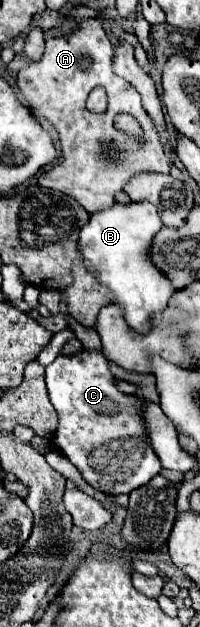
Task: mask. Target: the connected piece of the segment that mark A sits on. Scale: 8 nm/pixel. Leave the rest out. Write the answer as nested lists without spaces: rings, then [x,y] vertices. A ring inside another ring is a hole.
[[[97,18],[81,20],[69,36],[49,38],[43,58],[19,72],[17,86],[35,110],[35,118],[53,124],[61,142],[61,160],[39,176],[41,186],[59,190],[75,198],[85,210],[97,212],[115,202],[115,192],[123,190],[131,176],[141,172],[169,174],[169,162],[163,154],[157,128],[143,110],[139,92],[127,80],[113,74],[113,46]],[[95,86],[103,86],[109,96],[109,108],[103,114],[93,114],[85,108],[85,100]],[[121,112],[139,120],[145,132],[143,142],[115,130],[113,118]]]

